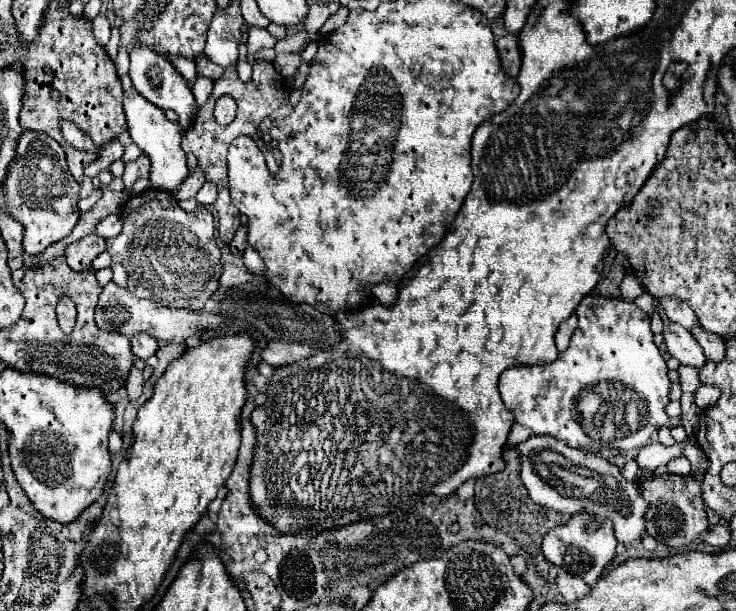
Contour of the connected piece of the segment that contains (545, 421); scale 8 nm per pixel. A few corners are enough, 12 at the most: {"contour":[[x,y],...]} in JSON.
{"contour":[[585,296],[571,344],[499,378],[535,434],[639,450],[671,382],[651,318]]}

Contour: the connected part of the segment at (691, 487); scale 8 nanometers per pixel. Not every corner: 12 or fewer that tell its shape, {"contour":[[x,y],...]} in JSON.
{"contour":[[665,474],[641,486],[647,534],[679,550],[709,530],[701,484]]}

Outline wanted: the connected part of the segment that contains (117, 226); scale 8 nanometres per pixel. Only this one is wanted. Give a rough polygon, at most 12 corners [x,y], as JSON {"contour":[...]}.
{"contour":[[109,214],[97,224],[95,232],[115,238],[123,228],[117,214]]}

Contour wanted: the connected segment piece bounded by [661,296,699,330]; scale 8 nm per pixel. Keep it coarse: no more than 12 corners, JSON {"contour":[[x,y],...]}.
{"contour":[[663,298],[661,308],[671,322],[687,330],[699,324],[683,300]]}

